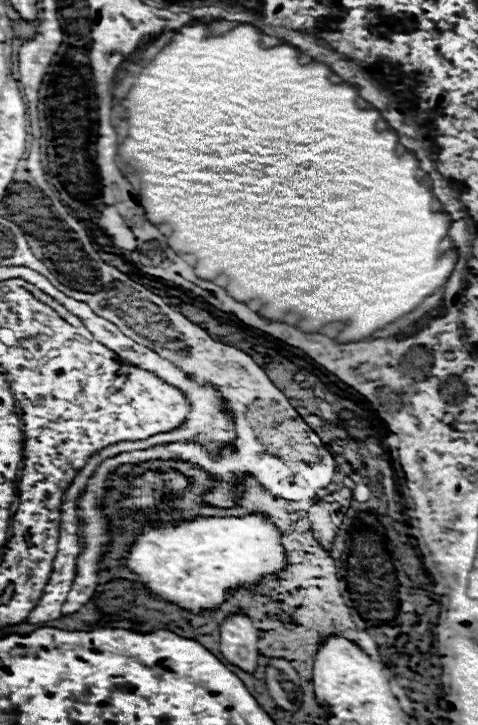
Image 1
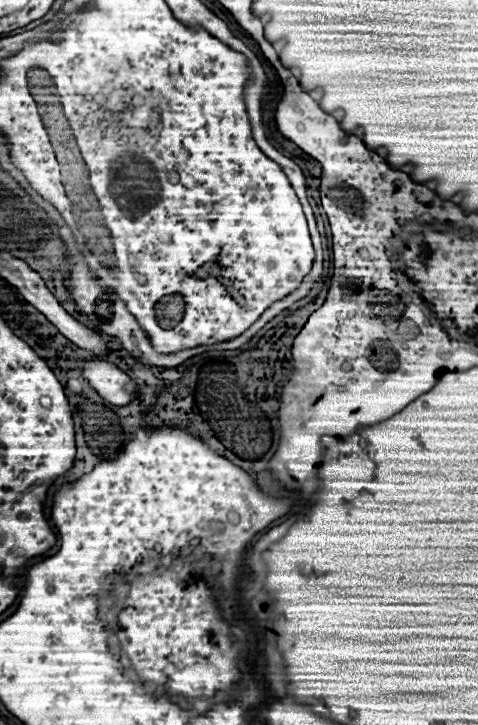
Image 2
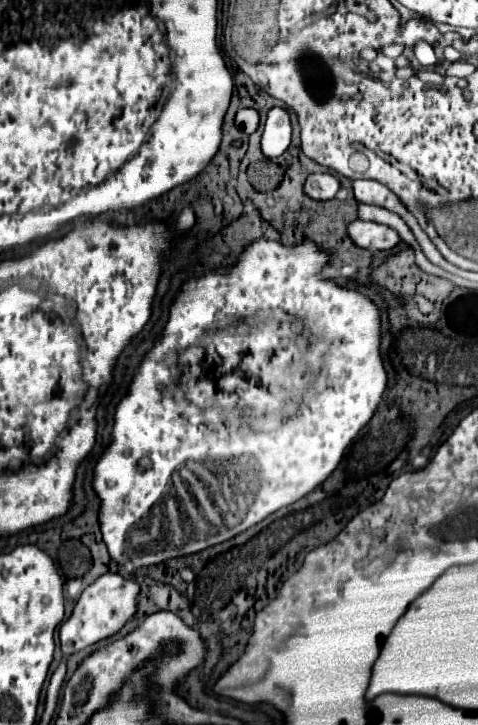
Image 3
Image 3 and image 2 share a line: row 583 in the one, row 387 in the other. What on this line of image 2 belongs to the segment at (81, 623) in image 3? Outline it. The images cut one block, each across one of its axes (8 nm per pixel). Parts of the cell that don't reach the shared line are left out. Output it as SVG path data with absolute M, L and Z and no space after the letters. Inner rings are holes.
M94 360L86 362L82 366L82 372L90 386L96 388L96 392L114 406L126 406L136 398L136 384L114 364Z

